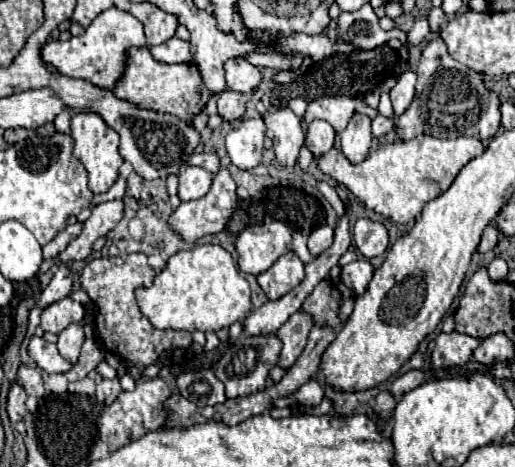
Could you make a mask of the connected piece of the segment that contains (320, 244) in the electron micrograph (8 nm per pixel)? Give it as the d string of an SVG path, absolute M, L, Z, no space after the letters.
M322 225L318 229L314 229L308 237L308 249L310 253L316 257L320 253L324 253L330 245L332 245L332 239L334 239L334 229L328 227L328 225Z

